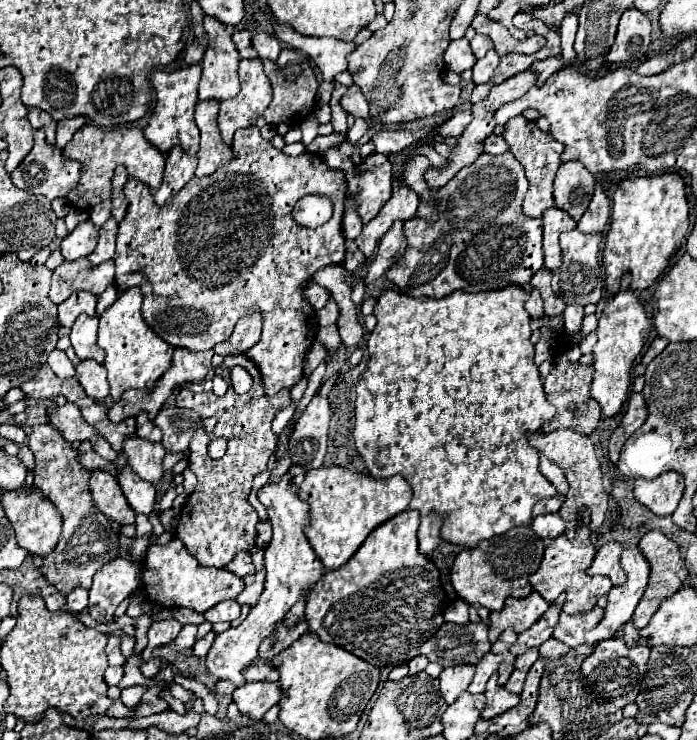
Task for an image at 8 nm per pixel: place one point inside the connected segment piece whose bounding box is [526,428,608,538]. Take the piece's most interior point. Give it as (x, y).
(573, 451)

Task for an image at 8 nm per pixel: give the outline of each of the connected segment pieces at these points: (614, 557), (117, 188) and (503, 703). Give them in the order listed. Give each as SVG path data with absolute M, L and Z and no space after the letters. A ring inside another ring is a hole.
M608 542L604 544L598 552L596 558L592 562L592 566L588 568L588 574L602 574L608 576L612 580L614 586L620 586L626 582L626 576L620 568L620 554L622 554L622 544L618 542Z
M118 168L114 178L112 178L112 216L116 222L120 222L126 214L126 208L128 208L128 200L122 192L122 184L128 180L128 174L124 168ZM118 176L124 176L124 178L118 178Z
M494 674L488 680L488 686L486 686L486 692L484 692L484 696L486 696L486 708L482 710L482 718L484 720L500 716L500 714L504 714L506 710L514 708L520 702L518 694L508 692L506 688L498 686L496 682L498 682L498 674Z

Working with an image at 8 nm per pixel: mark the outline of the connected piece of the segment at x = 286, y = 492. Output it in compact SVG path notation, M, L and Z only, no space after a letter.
M284 474L276 480L268 480L258 490L258 500L266 506L268 518L272 524L272 542L266 546L266 588L258 600L258 604L250 610L248 618L238 626L222 632L216 636L208 656L206 656L206 668L208 674L216 678L228 678L236 686L244 684L242 668L252 664L252 660L258 656L258 646L264 638L268 638L274 632L274 626L286 616L286 612L304 596L310 592L310 588L320 580L322 576L322 562L316 558L304 528L310 524L308 516L308 504L300 500L300 490L292 482L290 474Z

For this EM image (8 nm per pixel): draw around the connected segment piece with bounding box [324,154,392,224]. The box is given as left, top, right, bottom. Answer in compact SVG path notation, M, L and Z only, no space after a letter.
M330 154L324 156L330 168L338 168L346 172L348 192L354 194L360 202L358 214L362 222L370 222L380 208L390 198L390 182L392 182L392 164L384 154L372 154L364 158L360 166L354 166L348 156Z

